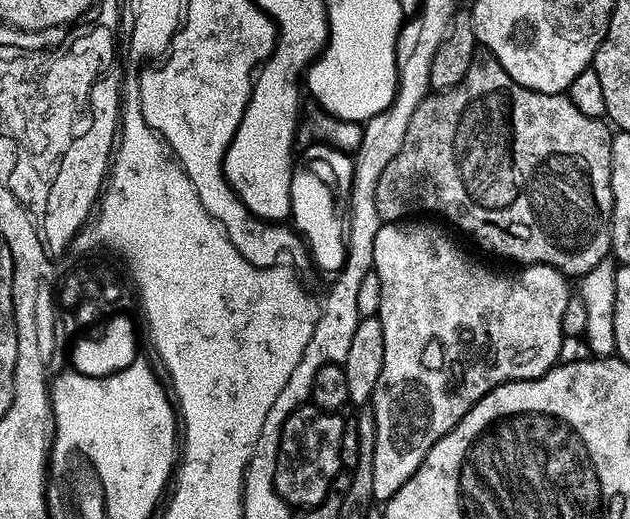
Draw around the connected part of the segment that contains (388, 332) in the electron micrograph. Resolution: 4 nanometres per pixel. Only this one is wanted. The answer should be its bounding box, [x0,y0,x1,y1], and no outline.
[371,219,571,503]

